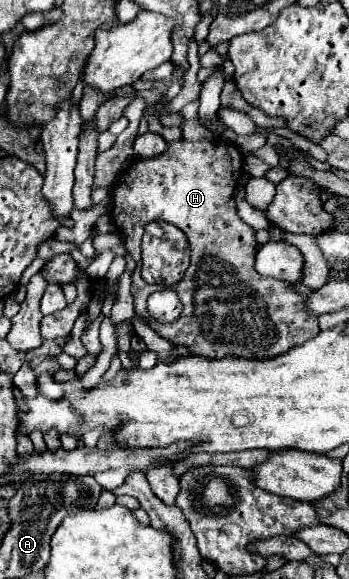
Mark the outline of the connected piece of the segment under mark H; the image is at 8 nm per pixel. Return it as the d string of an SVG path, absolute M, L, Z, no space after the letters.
M187 139L167 141L167 151L151 157L151 159L135 159L127 173L121 175L119 185L113 187L113 223L121 231L121 237L125 241L125 249L131 253L131 257L137 263L137 269L133 273L133 285L131 293L135 299L135 311L147 319L149 323L149 311L147 311L147 297L157 289L157 285L149 285L141 277L141 237L145 225L153 221L165 221L175 227L179 227L191 247L191 265L183 275L183 281L179 281L173 289L183 303L181 317L175 323L161 325L159 321L149 323L151 329L155 329L163 339L175 343L175 345L187 345L189 353L193 355L207 355L207 357L225 357L225 355L237 355L237 357L255 357L255 359L267 359L281 355L289 351L293 345L301 345L309 337L315 337L319 333L317 317L305 311L305 297L297 295L287 283L279 279L269 279L259 275L253 269L255 253L257 253L257 241L255 231L243 223L237 215L235 201L233 201L233 189L241 177L243 171L243 155L233 147L231 143L213 143L209 139L195 141L195 145Z

